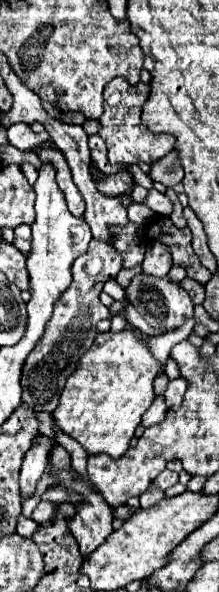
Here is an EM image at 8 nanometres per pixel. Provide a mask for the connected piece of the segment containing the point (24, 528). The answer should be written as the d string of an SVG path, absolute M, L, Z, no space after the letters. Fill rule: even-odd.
M20 515L20 519L18 519L18 529L16 529L16 531L18 531L20 535L24 535L26 539L30 539L30 537L38 531L38 527L40 527L40 525L38 525L34 519L26 519L26 517Z

